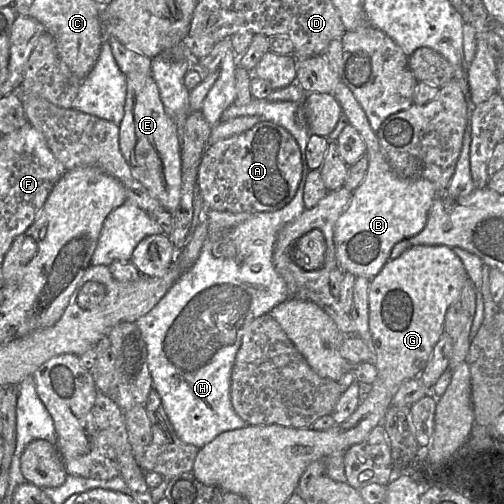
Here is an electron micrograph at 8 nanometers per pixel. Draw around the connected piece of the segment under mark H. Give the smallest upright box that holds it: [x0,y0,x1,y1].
[135,141,311,448]

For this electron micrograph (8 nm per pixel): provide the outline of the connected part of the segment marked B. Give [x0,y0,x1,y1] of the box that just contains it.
[333,81,439,278]

